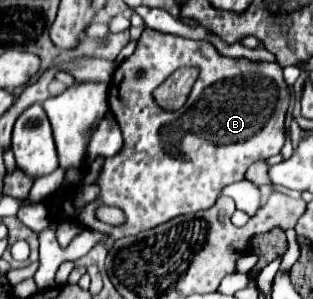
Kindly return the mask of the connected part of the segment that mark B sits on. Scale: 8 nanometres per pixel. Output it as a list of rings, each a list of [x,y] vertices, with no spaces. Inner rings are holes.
[[[144,29],[134,55],[122,61],[116,69],[116,75],[108,87],[108,103],[114,119],[122,129],[124,147],[114,157],[104,159],[96,181],[100,195],[92,203],[86,203],[82,209],[74,209],[78,191],[68,187],[54,193],[46,201],[46,205],[52,221],[74,221],[84,229],[106,233],[112,239],[122,239],[128,235],[138,235],[140,231],[148,231],[178,215],[210,209],[226,185],[244,179],[246,169],[254,161],[278,155],[284,145],[284,117],[290,105],[290,91],[282,79],[282,69],[276,67],[276,63],[256,65],[248,59],[224,57],[210,41],[194,41]],[[180,67],[200,67],[198,83],[192,87],[192,93],[180,111],[160,111],[160,107],[156,107],[156,101],[152,99],[152,91]],[[138,71],[144,71],[144,77],[138,77]],[[102,205],[120,207],[126,213],[126,225],[112,227],[100,223],[94,217],[94,211]]]

